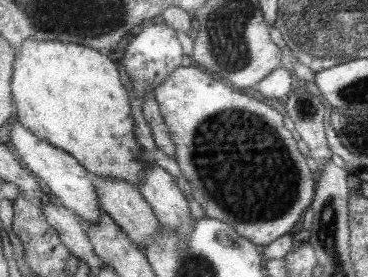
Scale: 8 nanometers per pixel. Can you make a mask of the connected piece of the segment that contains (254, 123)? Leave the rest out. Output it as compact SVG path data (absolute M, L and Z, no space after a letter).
M195 64L177 67L153 89L152 94L160 117L168 128L170 141L174 143L174 161L189 184L190 195L204 210L205 217L227 222L236 233L261 247L288 234L290 227L298 227L296 223L301 219L302 211L315 195L314 181L304 157L296 149L296 141L282 125L282 115L278 111L246 97L221 79L213 79Z

